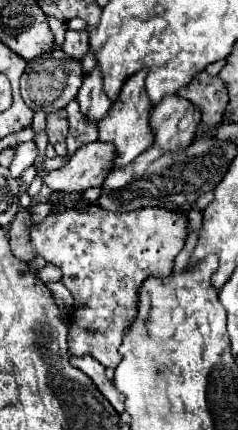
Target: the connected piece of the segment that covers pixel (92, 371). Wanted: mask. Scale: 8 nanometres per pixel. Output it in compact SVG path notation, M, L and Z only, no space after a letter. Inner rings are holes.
M82 355L82 357L70 357L70 363L74 367L78 367L80 371L84 371L94 383L96 387L102 391L102 395L112 403L112 407L118 411L118 413L124 413L124 399L122 399L122 393L116 391L116 387L108 381L106 377L106 367L102 363L98 363L92 355Z

